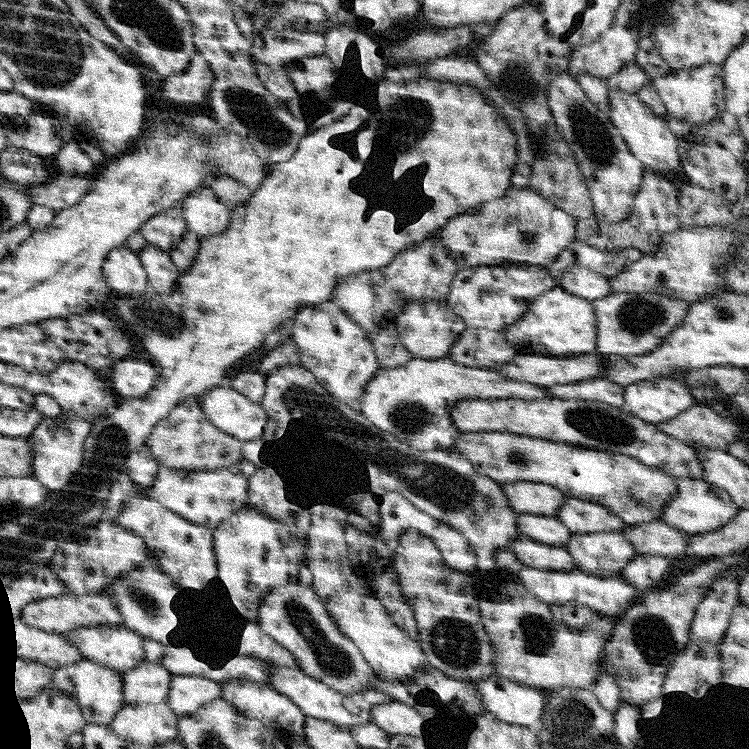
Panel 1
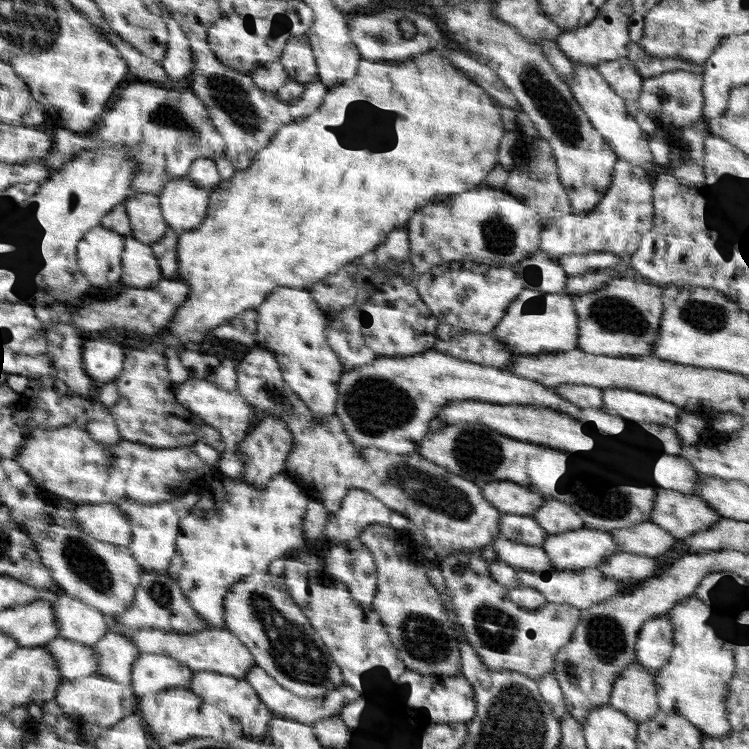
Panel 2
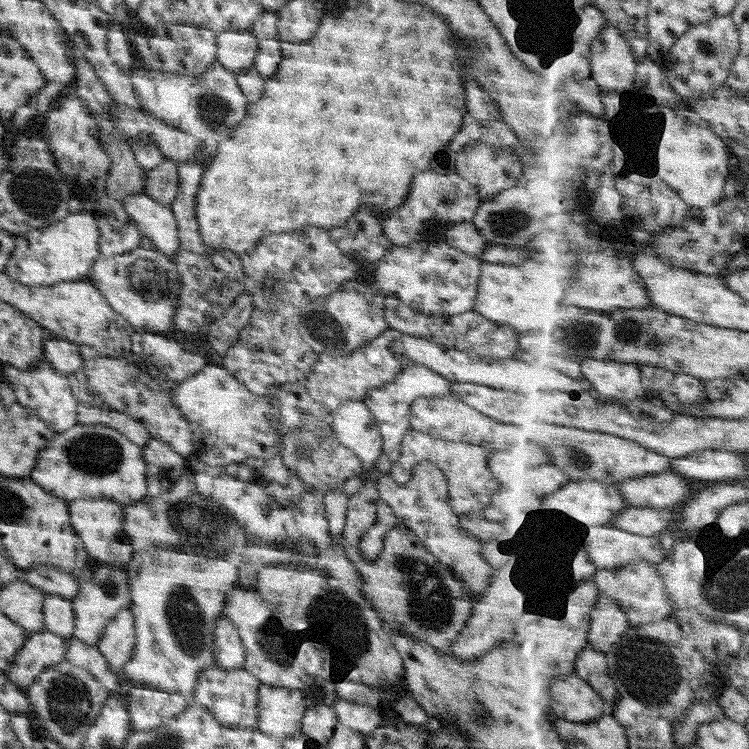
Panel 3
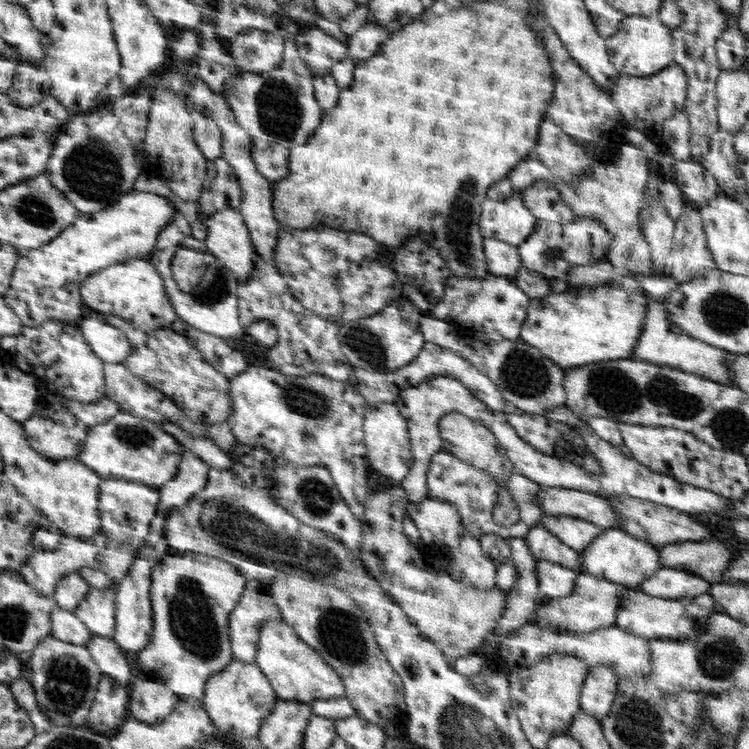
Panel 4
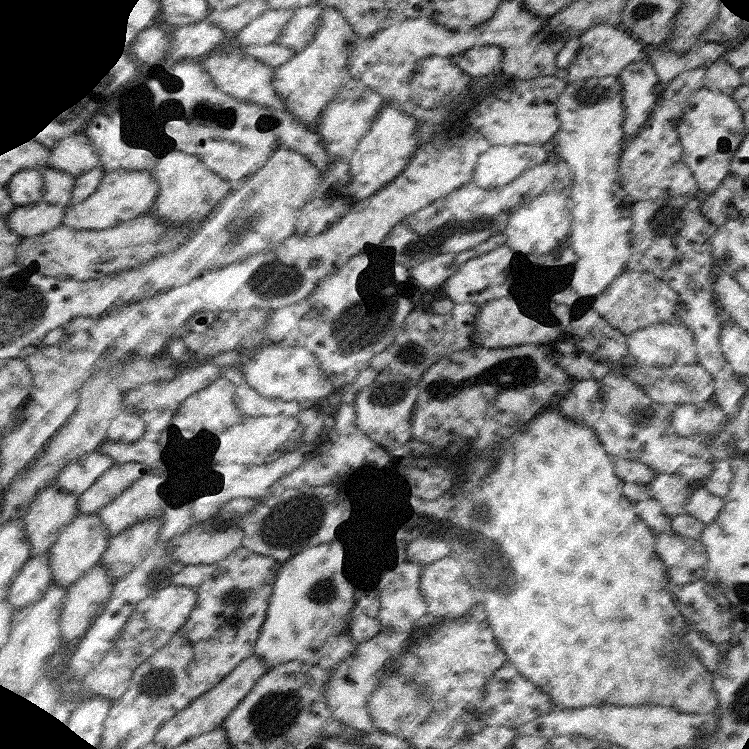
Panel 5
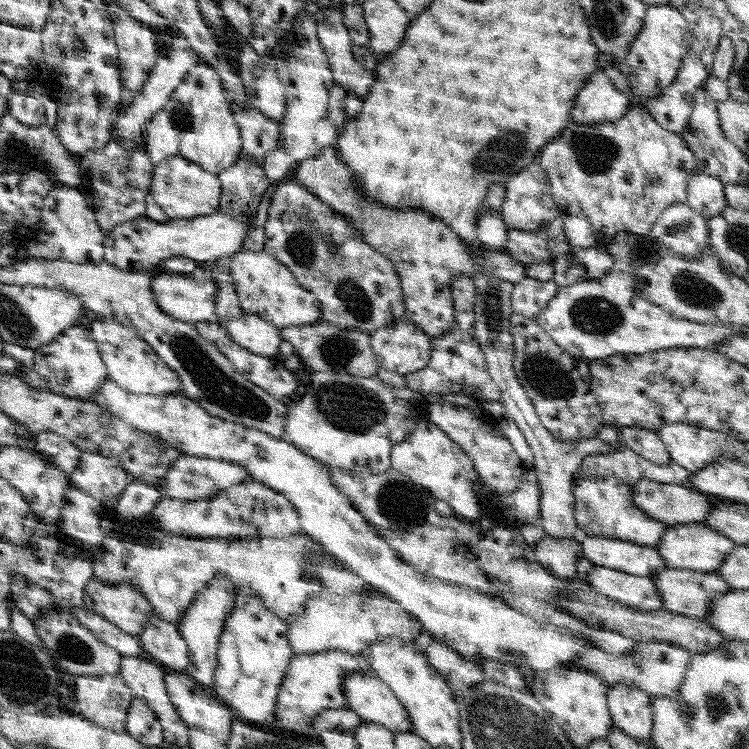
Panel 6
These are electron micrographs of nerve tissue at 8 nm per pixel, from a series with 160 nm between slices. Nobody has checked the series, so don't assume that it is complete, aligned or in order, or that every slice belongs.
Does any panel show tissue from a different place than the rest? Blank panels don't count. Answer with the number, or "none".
none

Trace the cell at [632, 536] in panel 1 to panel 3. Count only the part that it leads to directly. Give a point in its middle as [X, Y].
[659, 491]

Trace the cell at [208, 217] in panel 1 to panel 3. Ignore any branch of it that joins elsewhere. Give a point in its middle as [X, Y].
[158, 223]

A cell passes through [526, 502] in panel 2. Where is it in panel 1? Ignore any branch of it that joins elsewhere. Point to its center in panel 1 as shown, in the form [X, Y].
[528, 498]

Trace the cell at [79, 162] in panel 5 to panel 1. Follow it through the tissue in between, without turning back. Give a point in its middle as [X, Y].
[318, 700]

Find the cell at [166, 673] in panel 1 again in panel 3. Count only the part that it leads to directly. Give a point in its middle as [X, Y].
[118, 646]

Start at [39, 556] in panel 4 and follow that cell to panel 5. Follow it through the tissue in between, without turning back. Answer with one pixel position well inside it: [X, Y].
[305, 84]

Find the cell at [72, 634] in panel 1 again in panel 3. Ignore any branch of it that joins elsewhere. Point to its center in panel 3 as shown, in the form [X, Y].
[59, 612]

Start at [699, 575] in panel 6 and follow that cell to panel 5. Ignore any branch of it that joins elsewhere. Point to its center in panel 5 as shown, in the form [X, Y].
[52, 510]

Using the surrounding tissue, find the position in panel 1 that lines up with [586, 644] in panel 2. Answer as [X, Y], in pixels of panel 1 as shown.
[633, 645]

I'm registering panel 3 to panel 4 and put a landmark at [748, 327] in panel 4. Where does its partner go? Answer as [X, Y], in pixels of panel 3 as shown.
[707, 257]

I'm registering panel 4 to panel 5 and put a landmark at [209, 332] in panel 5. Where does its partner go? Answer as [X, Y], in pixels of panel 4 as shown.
[393, 536]

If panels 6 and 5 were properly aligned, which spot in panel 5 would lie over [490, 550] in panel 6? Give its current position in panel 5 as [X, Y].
[165, 389]

